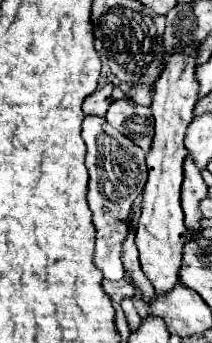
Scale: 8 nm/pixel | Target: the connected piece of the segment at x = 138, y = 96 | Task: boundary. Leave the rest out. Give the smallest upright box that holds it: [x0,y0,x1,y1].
[129,86,151,106]

